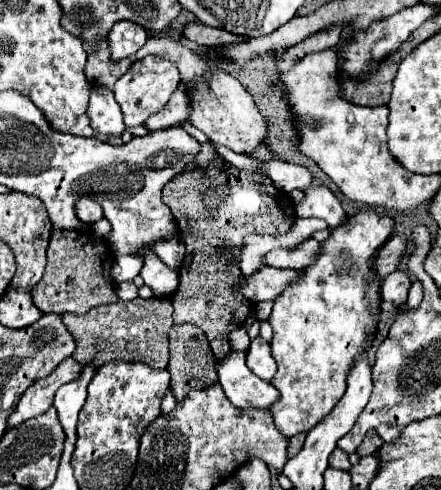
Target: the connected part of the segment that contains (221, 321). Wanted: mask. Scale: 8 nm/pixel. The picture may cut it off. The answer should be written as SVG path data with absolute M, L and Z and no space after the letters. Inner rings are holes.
M231 163L197 165L175 175L163 187L163 203L171 209L177 229L185 241L185 261L179 269L181 285L171 297L175 307L173 321L177 325L197 325L217 359L229 351L229 331L243 327L251 313L251 303L233 289L233 277L241 277L235 253L249 233L281 235L295 221L295 203L289 193L281 193L261 169L237 169Z

